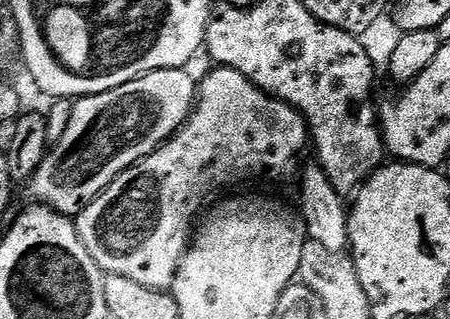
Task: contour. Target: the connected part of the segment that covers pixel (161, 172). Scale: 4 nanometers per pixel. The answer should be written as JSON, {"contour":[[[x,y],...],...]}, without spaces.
{"contour":[[[219,66],[211,70],[213,72],[204,81],[199,81],[196,103],[186,123],[161,148],[118,174],[114,182],[85,204],[75,217],[77,234],[104,274],[130,278],[130,282],[138,282],[138,286],[159,292],[171,289],[178,266],[188,250],[190,233],[201,215],[200,207],[215,192],[243,180],[284,180],[287,176],[297,175],[302,164],[300,155],[310,144],[304,117],[281,100],[273,100],[268,93],[238,74],[238,70]]]}

